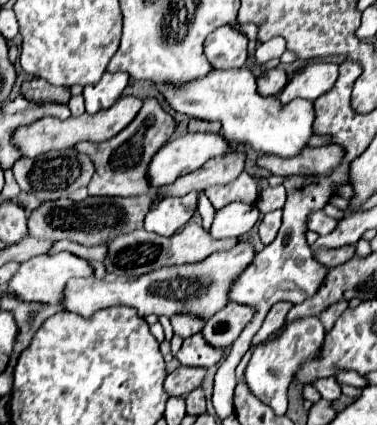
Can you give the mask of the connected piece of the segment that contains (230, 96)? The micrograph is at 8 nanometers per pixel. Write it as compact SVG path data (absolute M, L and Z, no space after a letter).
M211 70L207 76L195 78L185 84L153 82L153 86L163 94L167 104L177 112L189 118L199 120L217 120L221 122L223 136L227 140L245 142L261 154L275 156L295 156L301 148L307 146L312 137L315 119L313 102L296 98L287 106L279 106L277 96L263 98L257 92L257 80L251 70Z

